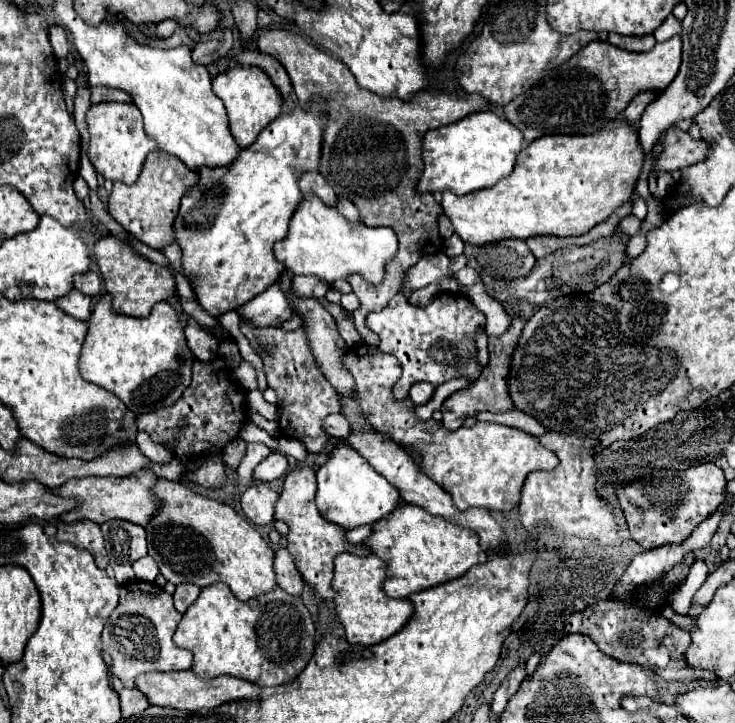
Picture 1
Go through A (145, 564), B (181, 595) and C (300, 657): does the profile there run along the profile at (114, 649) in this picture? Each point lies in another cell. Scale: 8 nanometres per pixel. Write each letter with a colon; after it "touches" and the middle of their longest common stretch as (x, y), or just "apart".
A: touches (143, 581)
B: touches (175, 606)
C: touches (180, 646)

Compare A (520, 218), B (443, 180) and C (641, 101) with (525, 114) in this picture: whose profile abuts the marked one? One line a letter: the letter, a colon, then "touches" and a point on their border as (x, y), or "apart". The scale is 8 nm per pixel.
A: touches (572, 133)
B: touches (515, 126)
C: touches (634, 97)

